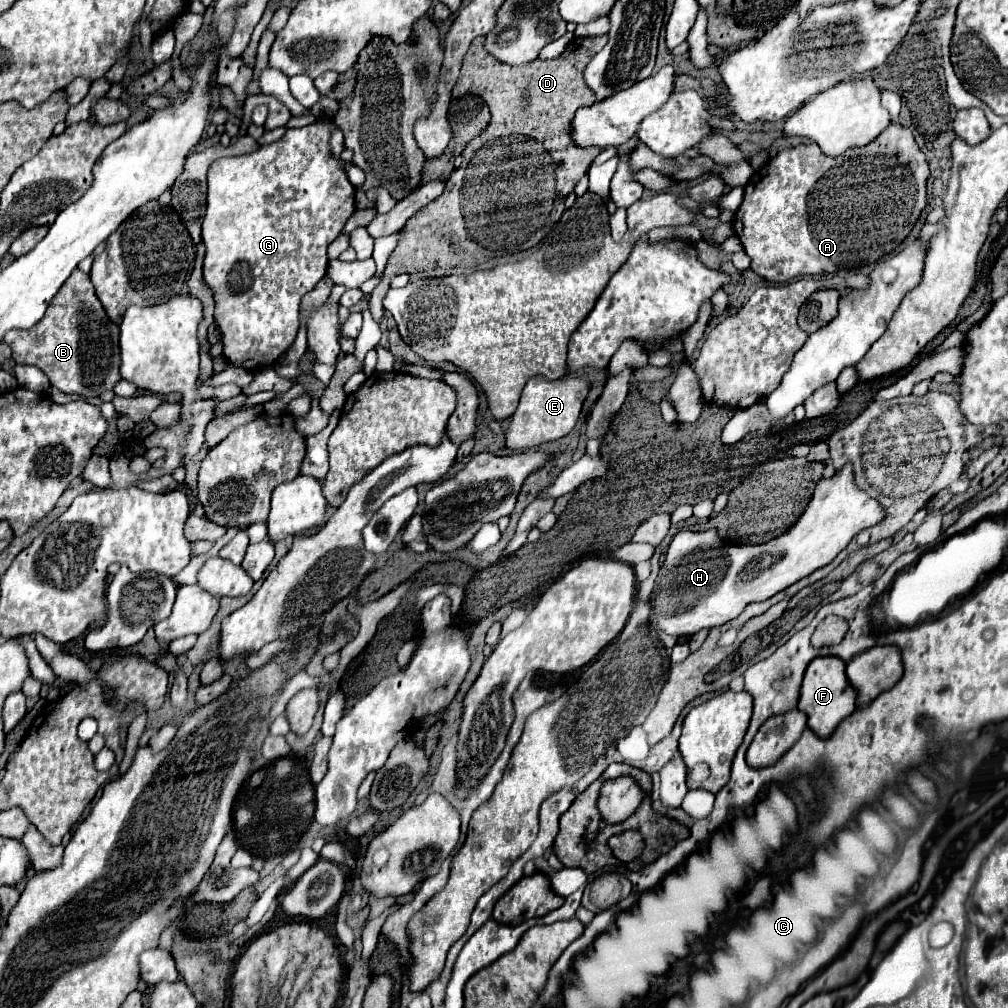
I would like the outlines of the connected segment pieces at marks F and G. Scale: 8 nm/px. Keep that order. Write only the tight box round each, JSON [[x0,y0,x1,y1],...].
[[797,656,855,738],[203,122,355,372]]

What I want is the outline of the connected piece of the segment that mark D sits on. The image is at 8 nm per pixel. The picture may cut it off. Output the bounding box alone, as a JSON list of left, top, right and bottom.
[369,36,607,320]

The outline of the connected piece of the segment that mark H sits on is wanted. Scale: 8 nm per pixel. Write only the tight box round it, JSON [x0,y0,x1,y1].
[649,464,885,636]

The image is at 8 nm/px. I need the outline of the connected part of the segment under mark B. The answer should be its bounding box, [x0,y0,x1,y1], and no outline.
[5,272,119,398]

